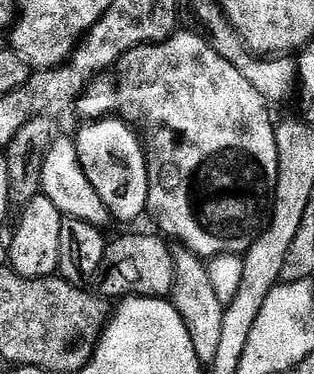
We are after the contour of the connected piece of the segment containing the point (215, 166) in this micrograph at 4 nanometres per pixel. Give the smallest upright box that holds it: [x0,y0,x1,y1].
[74,29,279,257]

